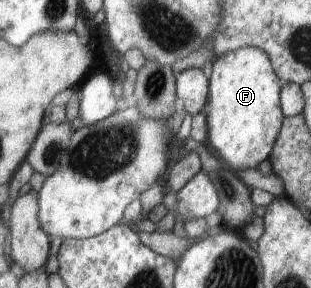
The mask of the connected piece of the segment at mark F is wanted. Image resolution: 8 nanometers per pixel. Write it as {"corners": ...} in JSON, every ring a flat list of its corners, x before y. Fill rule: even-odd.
{"corners":[[244,46,231,52,215,56,212,61,210,79,204,77,200,68,188,68,180,72,177,78,176,93,180,98,179,106,184,113,192,116,204,111,206,116,207,141,206,145,213,147,222,159,222,163,228,169,237,173,246,168,257,168,258,164,267,159,270,149,274,147,274,139,277,139,278,129,282,127,284,115,279,101,283,82,272,67,272,61,268,54,257,47]]}

